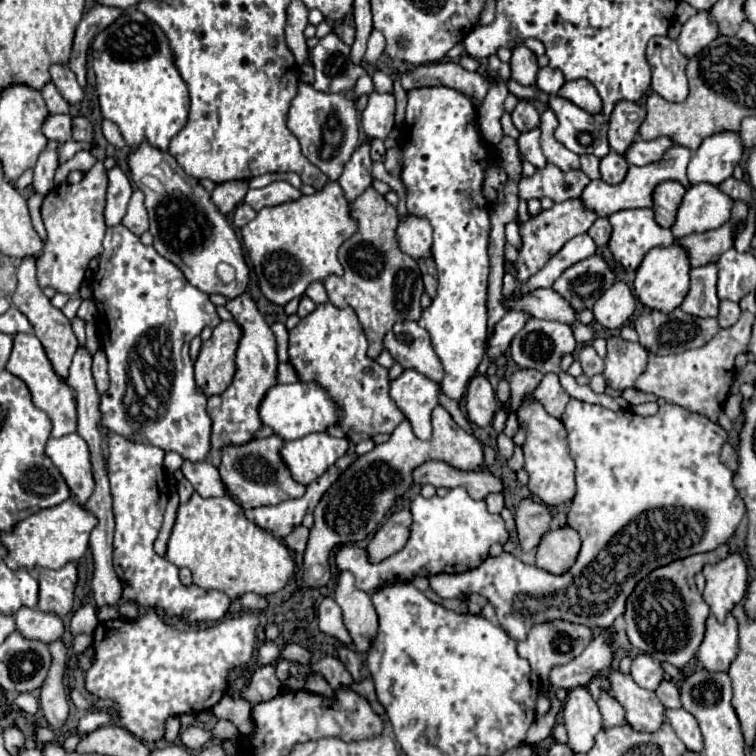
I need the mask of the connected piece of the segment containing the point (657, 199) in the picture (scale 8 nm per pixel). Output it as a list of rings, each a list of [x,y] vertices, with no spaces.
[[[675,181],[659,183],[659,187],[655,187],[651,209],[655,211],[655,221],[661,227],[673,225],[675,213],[677,213],[677,207],[679,207],[683,195],[685,195],[685,187],[681,183],[675,183]]]

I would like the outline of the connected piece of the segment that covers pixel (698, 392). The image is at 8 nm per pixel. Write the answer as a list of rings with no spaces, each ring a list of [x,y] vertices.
[[[743,311],[739,321],[733,327],[719,329],[719,333],[699,349],[685,351],[681,355],[649,355],[649,365],[643,371],[643,375],[635,381],[635,387],[643,393],[653,393],[667,403],[681,405],[687,411],[699,413],[709,417],[711,421],[719,421],[719,415],[723,411],[723,405],[729,395],[729,387],[735,377],[735,357],[743,351],[747,351],[749,339],[751,339],[751,327],[753,327],[755,315],[749,311]]]

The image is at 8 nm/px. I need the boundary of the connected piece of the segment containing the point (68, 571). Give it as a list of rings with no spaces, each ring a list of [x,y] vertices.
[[[67,563],[61,569],[35,569],[39,581],[39,609],[51,611],[59,617],[67,615],[73,607],[73,591],[77,583],[77,567]]]

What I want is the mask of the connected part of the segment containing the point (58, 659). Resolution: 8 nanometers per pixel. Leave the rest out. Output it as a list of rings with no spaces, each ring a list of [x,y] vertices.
[[[61,639],[55,643],[49,643],[51,651],[51,671],[47,671],[47,679],[43,681],[41,695],[39,695],[39,707],[53,727],[61,727],[69,715],[69,705],[67,705],[67,691],[63,685],[65,677],[65,663],[67,663],[67,647]]]

